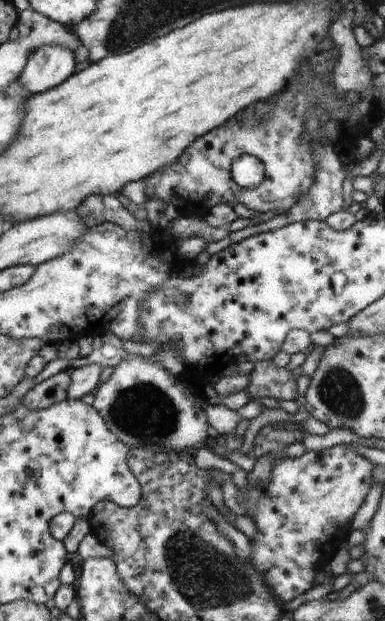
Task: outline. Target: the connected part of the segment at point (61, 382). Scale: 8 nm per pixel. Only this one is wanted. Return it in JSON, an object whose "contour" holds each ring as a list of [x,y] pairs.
{"contour":[[[63,371],[36,384],[24,394],[22,405],[28,406],[28,409],[39,410],[64,401],[70,377],[70,371]]]}

